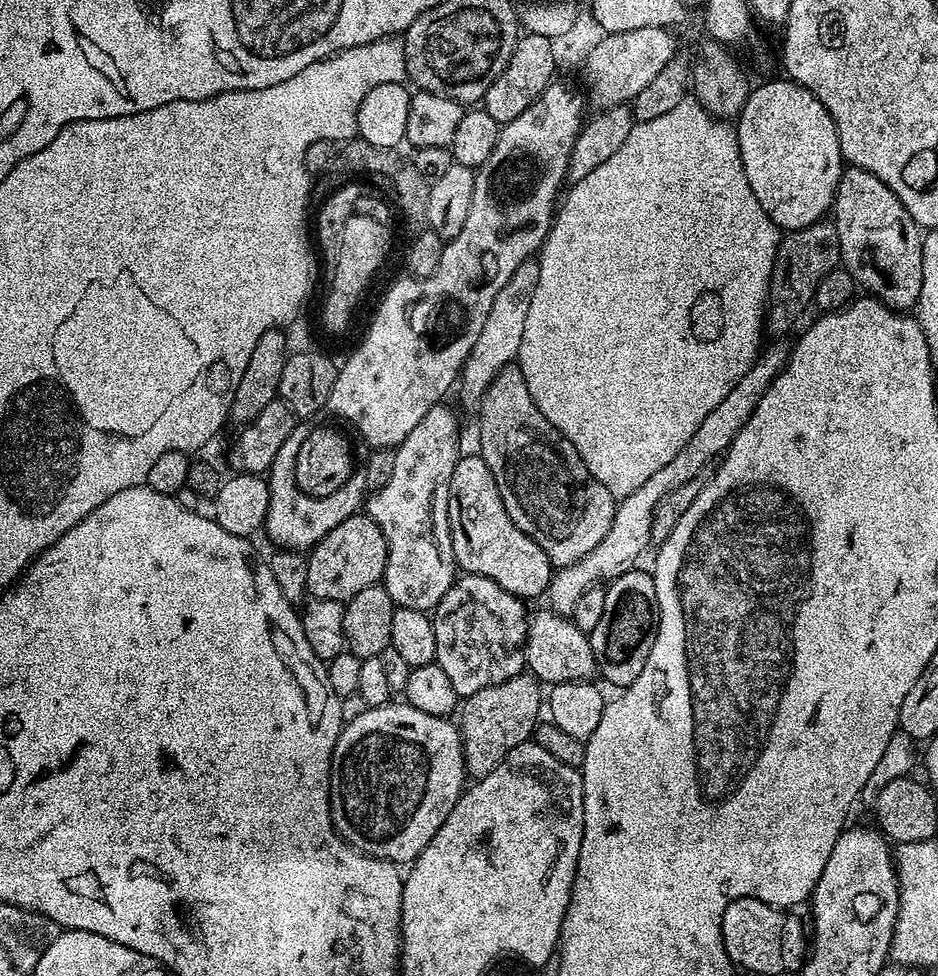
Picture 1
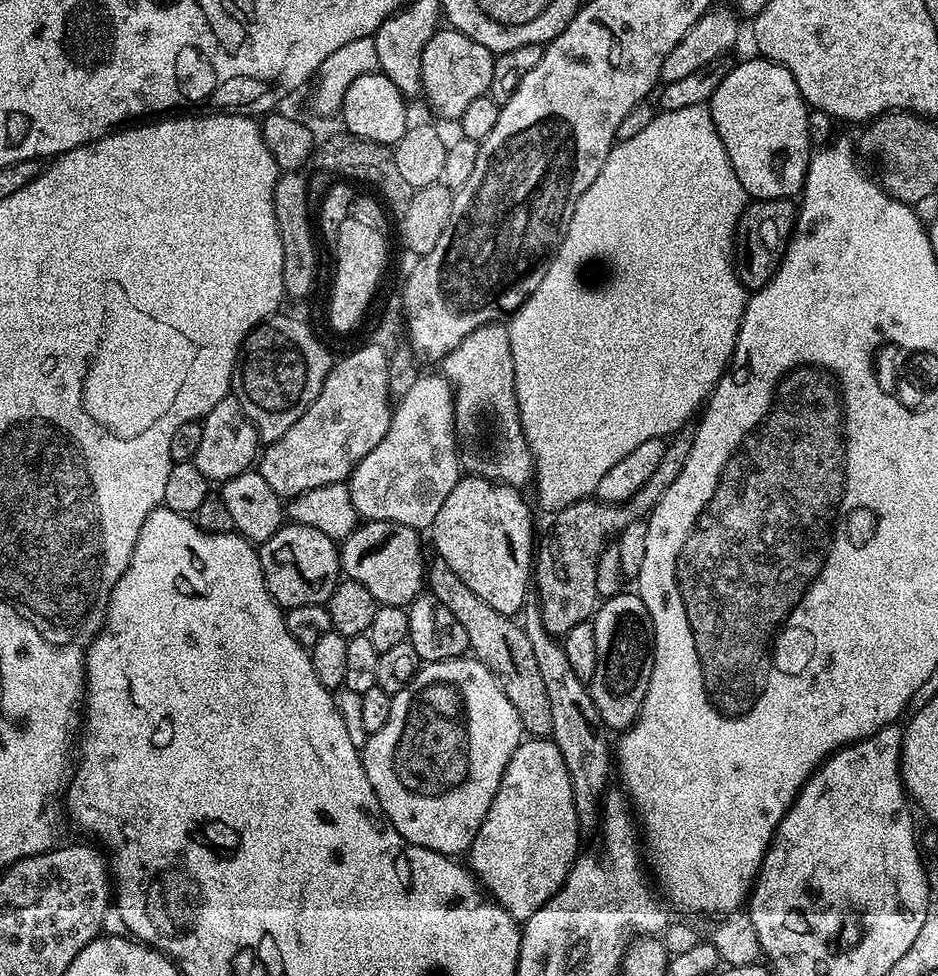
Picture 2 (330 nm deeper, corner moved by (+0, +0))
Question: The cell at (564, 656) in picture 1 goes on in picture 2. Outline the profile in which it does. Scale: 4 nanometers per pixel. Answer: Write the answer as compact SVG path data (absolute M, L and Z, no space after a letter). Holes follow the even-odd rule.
M364 520L357 523L356 529L339 545L340 567L343 575L354 582L362 582L370 594L374 594L377 605L407 608L417 596L421 595L426 584L426 556L420 553L420 536L417 529L402 526L398 522L385 520Z

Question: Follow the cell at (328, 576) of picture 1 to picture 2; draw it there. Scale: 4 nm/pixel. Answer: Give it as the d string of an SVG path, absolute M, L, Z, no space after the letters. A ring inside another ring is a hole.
M295 522L285 523L265 544L259 545L260 565L264 585L270 590L281 609L307 604L327 605L330 594L342 579L340 549L337 541L331 540L314 526L302 526Z

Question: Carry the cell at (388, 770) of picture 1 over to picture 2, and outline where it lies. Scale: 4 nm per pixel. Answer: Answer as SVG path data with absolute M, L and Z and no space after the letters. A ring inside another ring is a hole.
M465 654L449 660L434 660L421 667L415 678L397 696L392 697L390 719L387 720L386 726L382 726L382 730L369 735L362 749L362 759L366 778L370 778L370 786L374 786L374 794L378 794L378 802L382 806L386 818L394 826L394 830L398 830L398 834L402 834L402 838L406 838L426 850L434 850L441 852L443 856L456 858L467 853L468 848L474 842L474 838L478 834L478 826L482 826L482 822L486 818L486 810L490 810L490 802L494 802L494 794L498 794L498 782L502 782L506 762L510 762L514 750L522 742L524 735L525 731L518 718L518 710L514 710L510 698L506 698L495 674L484 665L482 660Z

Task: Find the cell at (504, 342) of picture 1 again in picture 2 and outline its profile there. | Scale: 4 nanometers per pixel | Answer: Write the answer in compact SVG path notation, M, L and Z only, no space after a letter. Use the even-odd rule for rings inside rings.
M421 374L414 387L395 401L386 438L364 454L346 481L357 517L398 522L417 530L427 529L438 518L442 502L462 475L453 395L444 375Z

